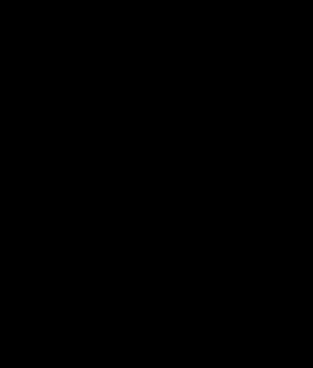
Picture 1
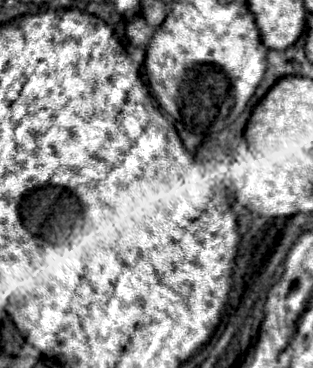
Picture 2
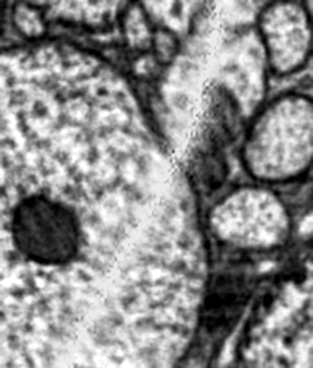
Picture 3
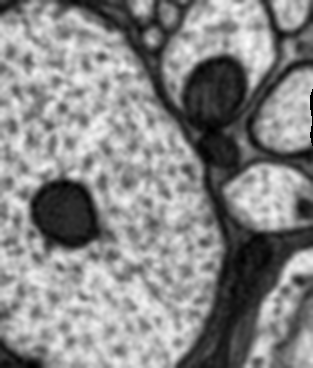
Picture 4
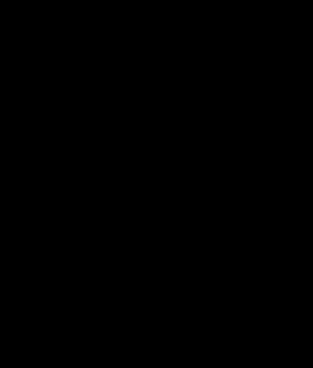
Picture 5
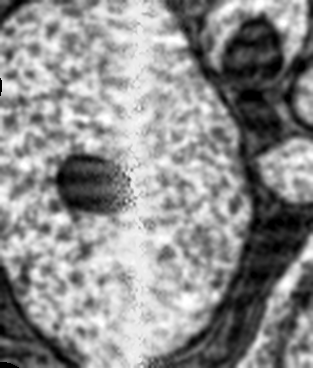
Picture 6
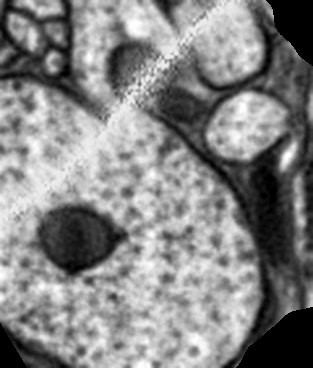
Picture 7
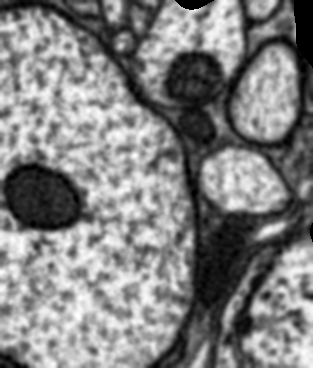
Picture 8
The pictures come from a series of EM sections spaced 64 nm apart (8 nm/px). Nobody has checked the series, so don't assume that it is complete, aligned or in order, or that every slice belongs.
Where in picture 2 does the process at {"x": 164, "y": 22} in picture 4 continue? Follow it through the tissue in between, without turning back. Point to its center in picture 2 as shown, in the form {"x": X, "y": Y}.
{"x": 154, "y": 8}

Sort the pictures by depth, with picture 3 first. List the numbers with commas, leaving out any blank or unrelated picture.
3, 8, 7, 6, 2, 4

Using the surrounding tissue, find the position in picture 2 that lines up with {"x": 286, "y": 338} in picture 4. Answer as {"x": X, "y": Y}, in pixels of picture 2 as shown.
{"x": 294, "y": 343}

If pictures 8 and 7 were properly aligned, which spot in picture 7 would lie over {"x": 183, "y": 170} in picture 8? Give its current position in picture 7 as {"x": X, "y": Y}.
{"x": 191, "y": 152}

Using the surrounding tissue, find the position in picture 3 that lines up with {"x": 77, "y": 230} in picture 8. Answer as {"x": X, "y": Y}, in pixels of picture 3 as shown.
{"x": 73, "y": 271}

